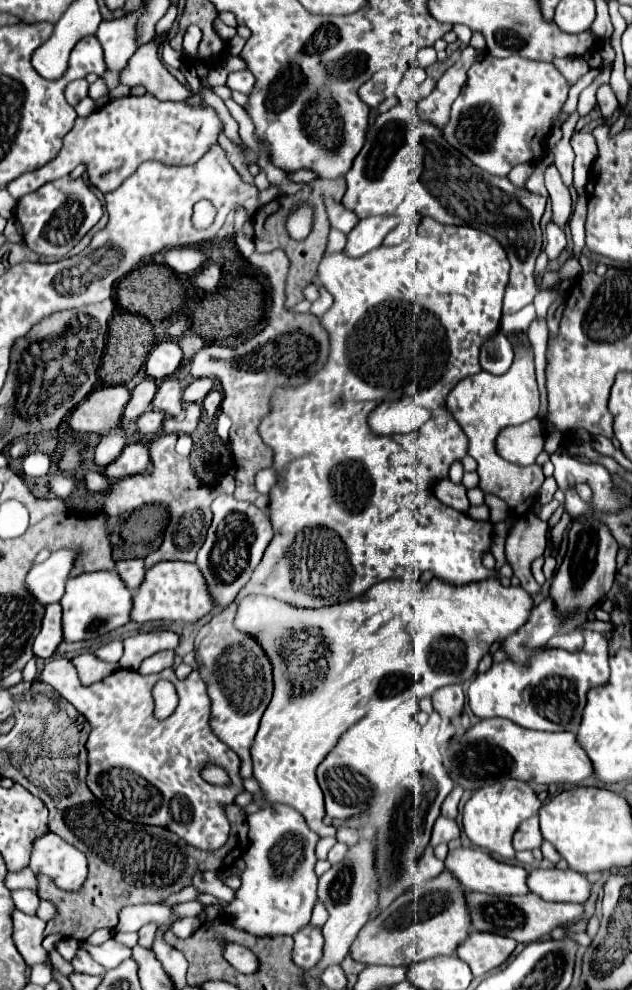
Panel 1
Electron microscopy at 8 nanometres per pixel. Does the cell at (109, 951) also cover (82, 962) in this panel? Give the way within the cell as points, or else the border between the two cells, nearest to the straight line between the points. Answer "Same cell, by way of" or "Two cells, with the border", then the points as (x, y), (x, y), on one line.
Two cells, with the border (78, 949), (83, 949), (84, 951), (87, 951), (91, 955), (91, 958), (95, 960), (95, 962), (98, 962), (106, 971)

